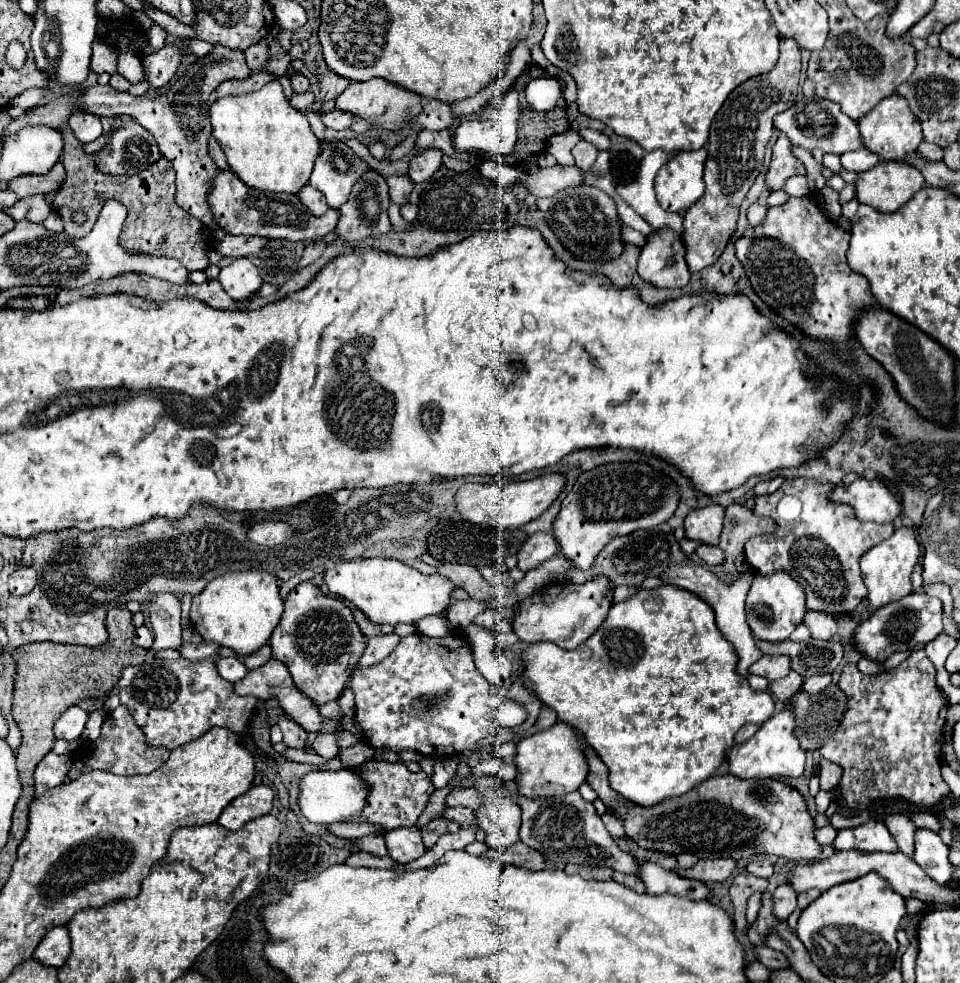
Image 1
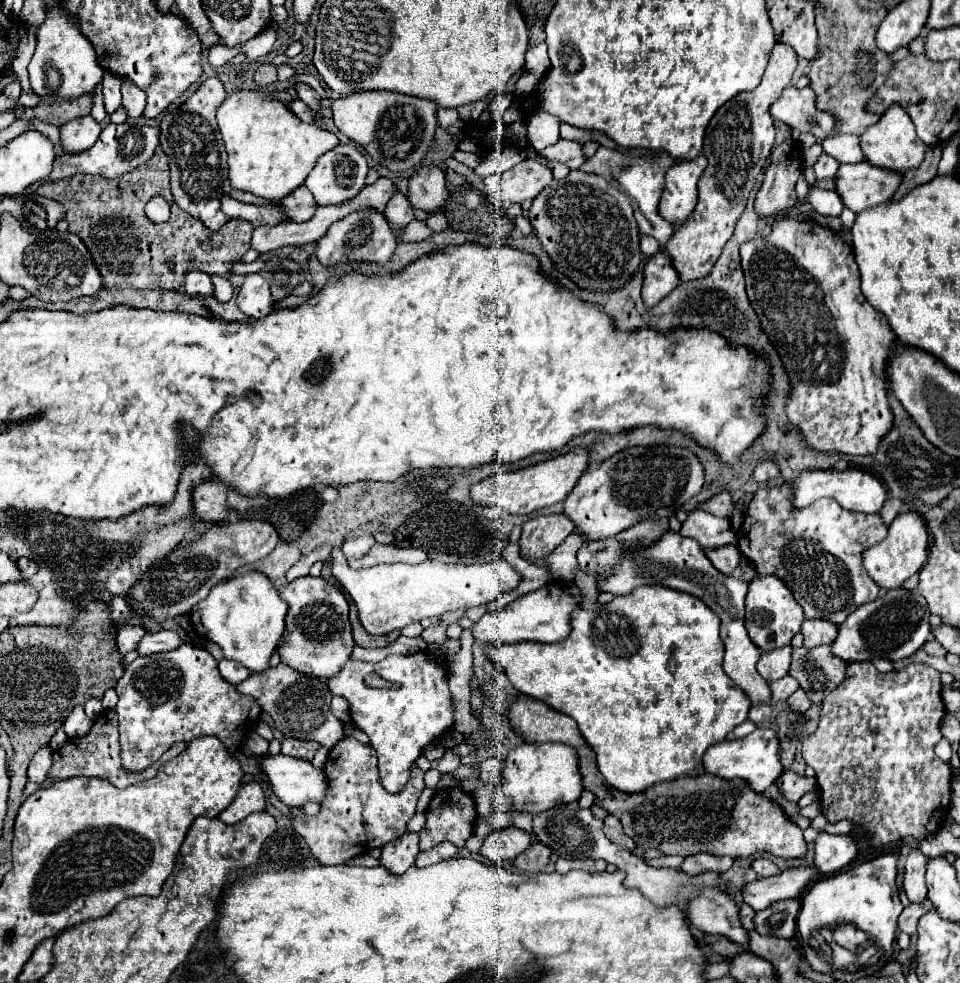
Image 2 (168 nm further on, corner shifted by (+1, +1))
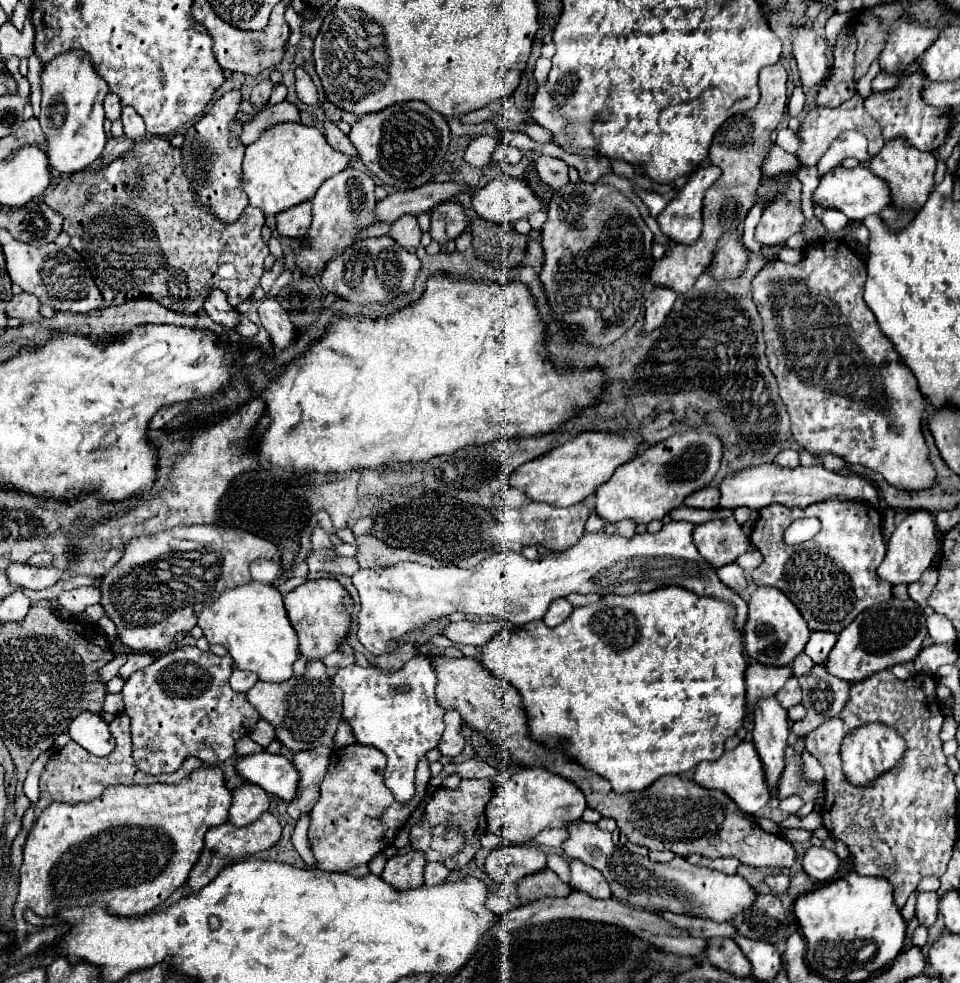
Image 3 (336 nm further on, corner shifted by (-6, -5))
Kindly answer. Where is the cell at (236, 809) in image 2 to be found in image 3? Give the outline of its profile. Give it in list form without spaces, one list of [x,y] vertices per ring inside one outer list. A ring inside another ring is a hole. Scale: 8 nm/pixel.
[[[246,783],[232,791],[230,823],[244,827],[254,823],[262,813],[270,809],[270,799],[266,791],[254,783]]]

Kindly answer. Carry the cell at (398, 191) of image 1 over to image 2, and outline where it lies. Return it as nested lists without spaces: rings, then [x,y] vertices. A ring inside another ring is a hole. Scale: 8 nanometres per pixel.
[[[395,193],[385,209],[385,219],[397,231],[403,231],[413,221],[413,207],[403,193]]]

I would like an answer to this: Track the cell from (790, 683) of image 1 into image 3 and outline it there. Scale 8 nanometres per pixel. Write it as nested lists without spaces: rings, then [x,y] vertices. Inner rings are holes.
[[[790,677],[790,679],[786,681],[786,685],[776,693],[776,699],[780,701],[780,705],[782,705],[784,709],[790,709],[792,705],[800,703],[802,691],[800,691],[800,687],[798,687],[798,679],[796,679],[796,677]]]

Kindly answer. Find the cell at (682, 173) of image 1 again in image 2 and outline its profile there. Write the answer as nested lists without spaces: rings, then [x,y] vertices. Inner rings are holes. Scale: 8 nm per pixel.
[[[701,153],[691,161],[675,163],[665,175],[665,191],[659,201],[659,215],[675,225],[683,223],[697,203],[697,181],[707,167],[707,157]]]

